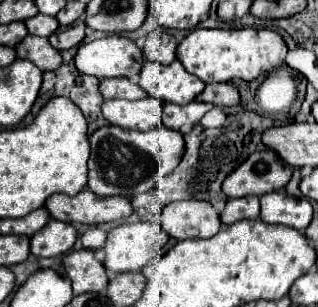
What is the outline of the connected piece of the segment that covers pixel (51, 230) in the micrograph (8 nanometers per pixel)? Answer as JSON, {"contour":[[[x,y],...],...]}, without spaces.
{"contour":[[[49,220],[33,238],[31,238],[31,252],[35,256],[51,258],[65,254],[73,248],[77,240],[77,230],[73,224]]]}

